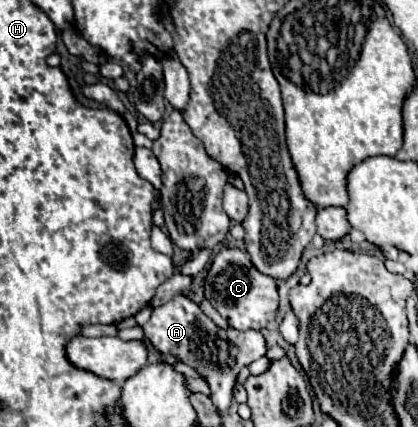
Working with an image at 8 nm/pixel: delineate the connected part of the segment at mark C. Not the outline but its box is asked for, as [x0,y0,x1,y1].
[204,248,278,330]

